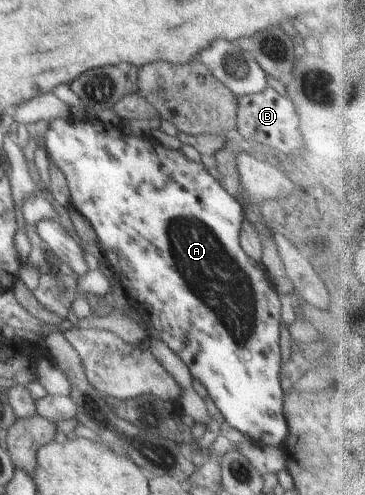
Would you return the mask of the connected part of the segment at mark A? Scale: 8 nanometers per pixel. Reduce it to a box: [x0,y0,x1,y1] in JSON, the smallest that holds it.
[44,118,288,447]

